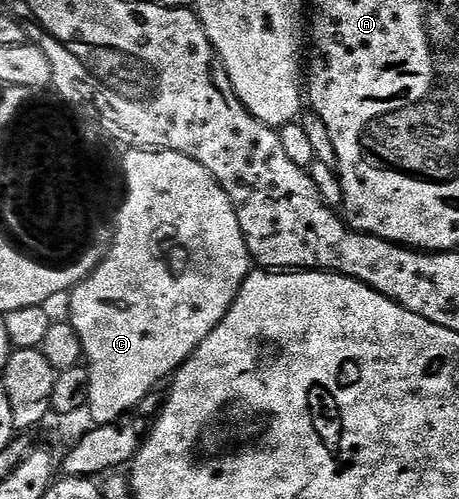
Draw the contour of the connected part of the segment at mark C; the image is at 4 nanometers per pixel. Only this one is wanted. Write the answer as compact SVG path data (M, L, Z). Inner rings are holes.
M131 147L124 157L122 154L121 177L125 182L125 192L113 226L115 242L112 243L111 250L106 250L103 262L96 265L91 276L86 281L82 281L80 285L76 285L69 294L69 300L71 300L69 320L72 327L81 335L85 364L91 370L87 404L95 425L108 425L118 421L126 413L138 410L138 405L146 399L147 392L158 381L165 380L166 382L175 370L181 368L190 359L192 351L207 338L209 331L213 331L223 322L223 316L231 311L232 303L239 296L239 288L242 287L247 274L253 269L253 262L241 231L241 223L235 214L235 204L231 202L229 195L225 195L223 188L215 182L213 175L209 175L209 171L201 167L201 163L168 149Z

